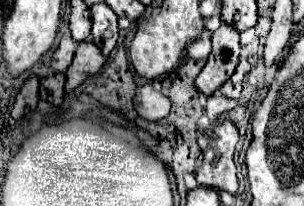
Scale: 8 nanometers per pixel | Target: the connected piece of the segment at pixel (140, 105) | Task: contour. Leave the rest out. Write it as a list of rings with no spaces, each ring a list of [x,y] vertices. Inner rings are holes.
[[[151,85],[139,87],[133,103],[135,103],[135,111],[147,121],[159,121],[159,119],[167,117],[169,109],[171,109],[169,99],[163,93],[155,91]]]

